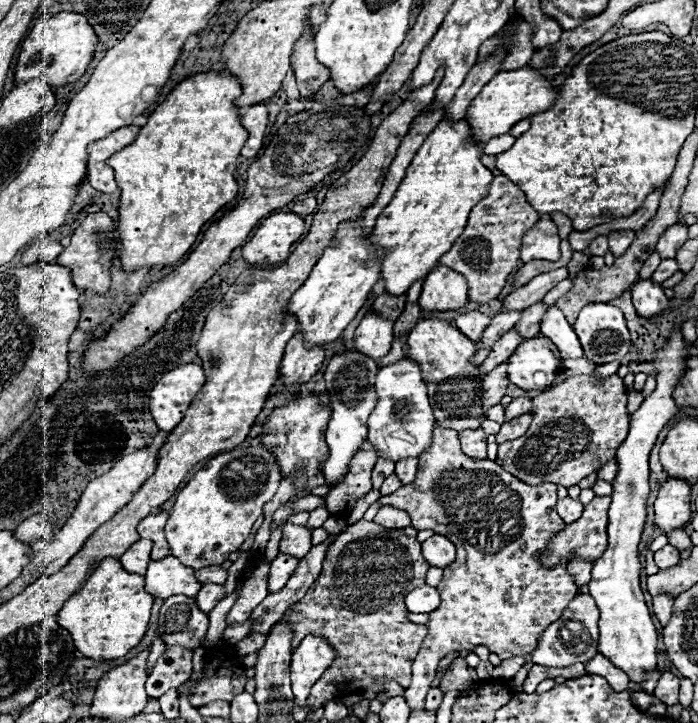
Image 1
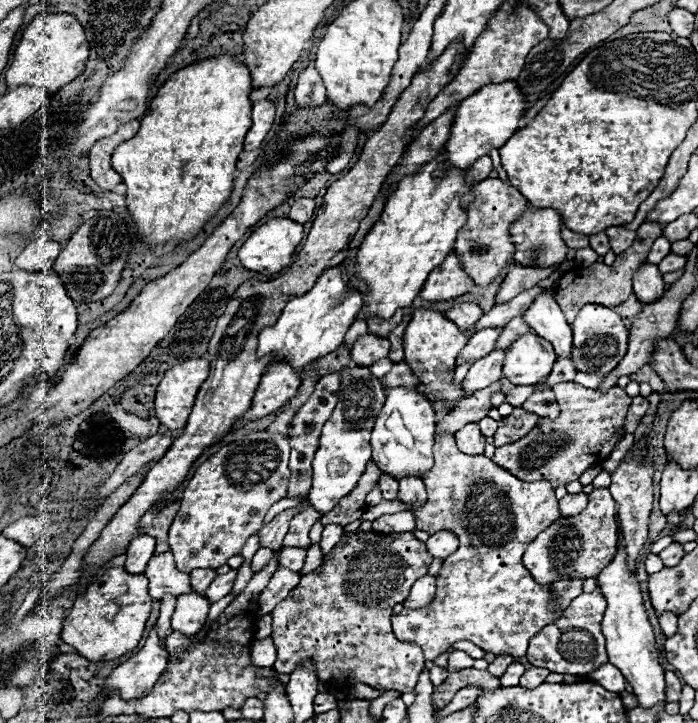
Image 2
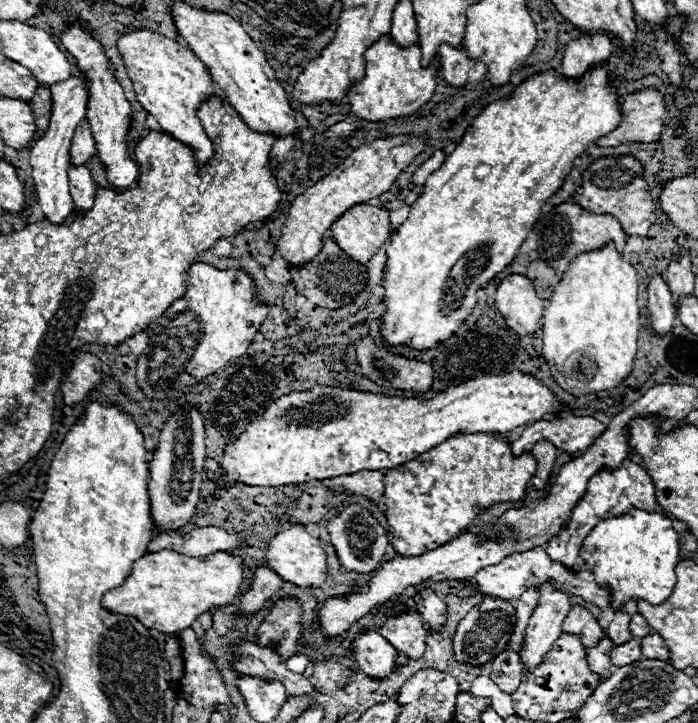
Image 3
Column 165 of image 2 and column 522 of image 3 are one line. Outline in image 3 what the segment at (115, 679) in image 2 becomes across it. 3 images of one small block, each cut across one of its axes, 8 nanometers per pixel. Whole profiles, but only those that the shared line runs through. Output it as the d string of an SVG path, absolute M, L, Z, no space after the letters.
M544 584L542 588L538 606L528 620L524 648L518 652L522 670L540 666L556 638L560 638L562 622L570 612L570 594L554 590L550 584Z

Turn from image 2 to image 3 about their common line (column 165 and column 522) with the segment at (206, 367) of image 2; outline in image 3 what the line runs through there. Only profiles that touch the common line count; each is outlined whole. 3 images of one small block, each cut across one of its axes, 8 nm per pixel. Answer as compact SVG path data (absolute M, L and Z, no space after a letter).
M510 372L504 376L484 374L460 386L450 386L428 400L400 396L390 398L384 394L364 394L346 388L314 386L308 392L292 392L272 402L262 416L246 426L234 444L226 446L222 466L232 480L254 486L290 486L356 474L362 470L390 470L414 460L456 434L508 432L518 426L556 416L560 406L562 404L540 380L522 372Z

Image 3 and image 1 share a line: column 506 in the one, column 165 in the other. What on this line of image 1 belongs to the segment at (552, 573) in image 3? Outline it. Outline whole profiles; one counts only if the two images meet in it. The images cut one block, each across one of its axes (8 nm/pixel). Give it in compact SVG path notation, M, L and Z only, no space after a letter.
M166 556L164 560L150 562L144 588L154 598L166 600L168 596L176 594L196 596L200 582L194 578L194 568L180 564L180 560L176 560L174 556Z

